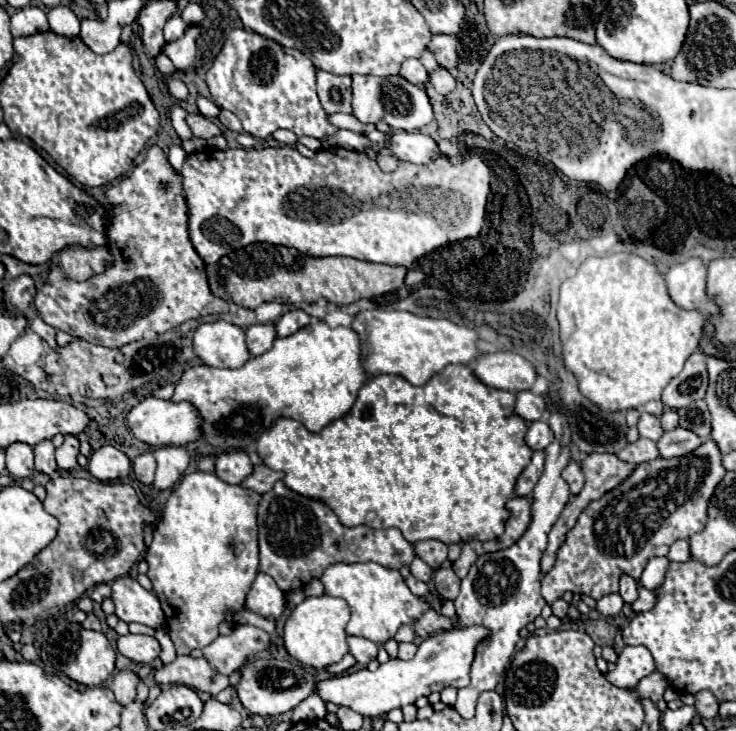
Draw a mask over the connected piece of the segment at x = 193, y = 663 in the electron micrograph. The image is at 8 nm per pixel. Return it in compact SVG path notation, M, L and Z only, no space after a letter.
M178 656L174 662L164 664L154 672L154 682L158 686L184 684L198 692L214 696L228 686L228 676L212 672L210 664L204 658Z

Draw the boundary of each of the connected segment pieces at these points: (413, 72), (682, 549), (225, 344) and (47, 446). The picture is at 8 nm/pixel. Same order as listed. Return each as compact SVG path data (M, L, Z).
M410 58L410 60L406 60L406 62L402 64L400 76L404 76L406 80L410 80L412 84L418 84L418 86L422 86L422 84L428 82L428 70L426 70L426 68L422 66L422 62L416 60L416 58Z
M676 540L676 542L670 546L668 560L672 560L672 562L688 562L688 560L690 560L688 540Z
M226 320L198 326L192 348L206 366L216 368L240 368L250 358L244 330Z
M42 440L40 444L34 446L34 460L36 460L36 470L44 474L54 474L56 472L56 460L54 460L54 446L50 440Z

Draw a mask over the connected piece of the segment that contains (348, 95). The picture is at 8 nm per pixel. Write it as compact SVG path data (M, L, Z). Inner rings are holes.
M316 70L318 78L318 98L322 102L322 108L332 112L344 112L348 114L350 102L352 102L352 90L350 90L350 76L336 76L324 70Z

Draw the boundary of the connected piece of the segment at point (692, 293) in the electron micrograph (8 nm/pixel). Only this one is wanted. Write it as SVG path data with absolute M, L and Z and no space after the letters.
M690 258L672 266L666 272L666 286L672 302L680 308L716 314L706 294L706 266L700 258Z

